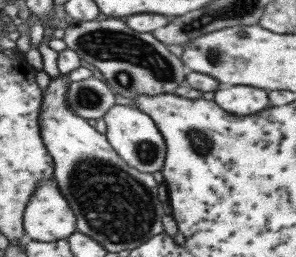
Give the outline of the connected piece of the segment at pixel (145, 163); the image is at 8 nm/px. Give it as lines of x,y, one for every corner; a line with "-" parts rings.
112,105
104,114
106,131
104,136
112,150
132,168
140,172
152,173
162,168
165,157
165,144
154,121
135,106

